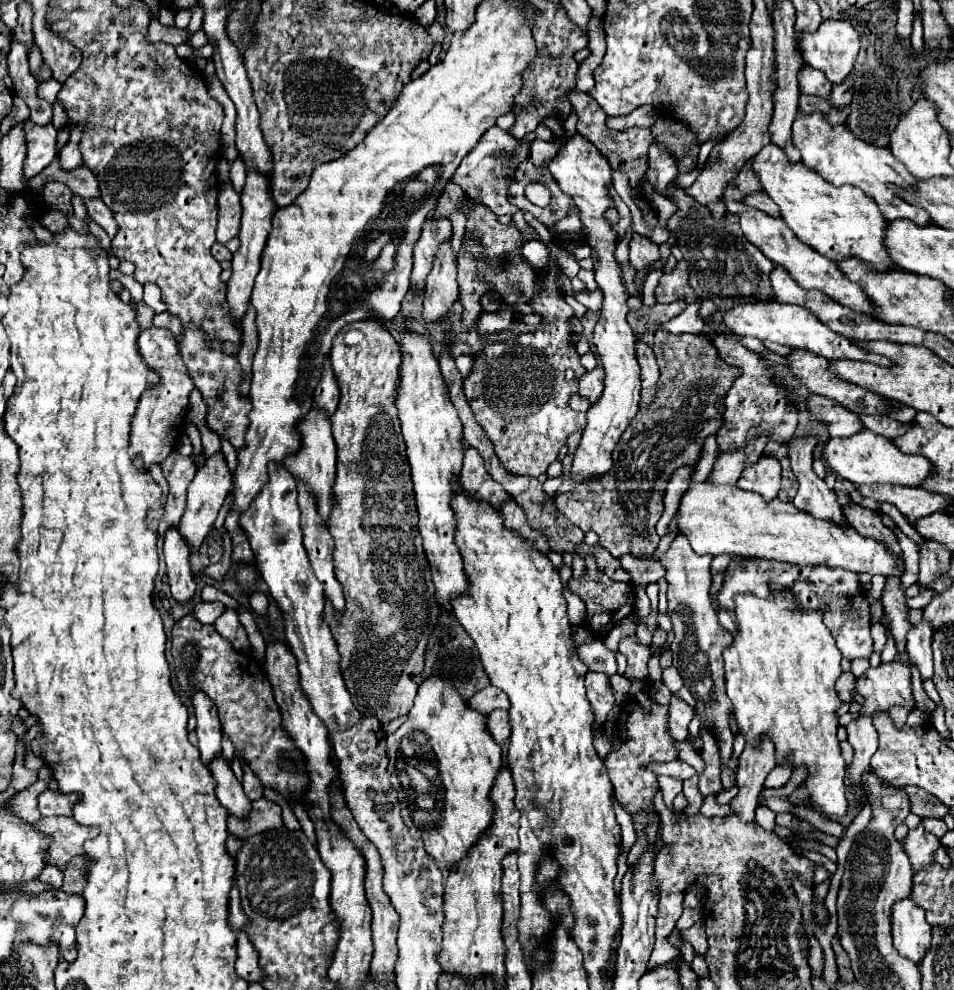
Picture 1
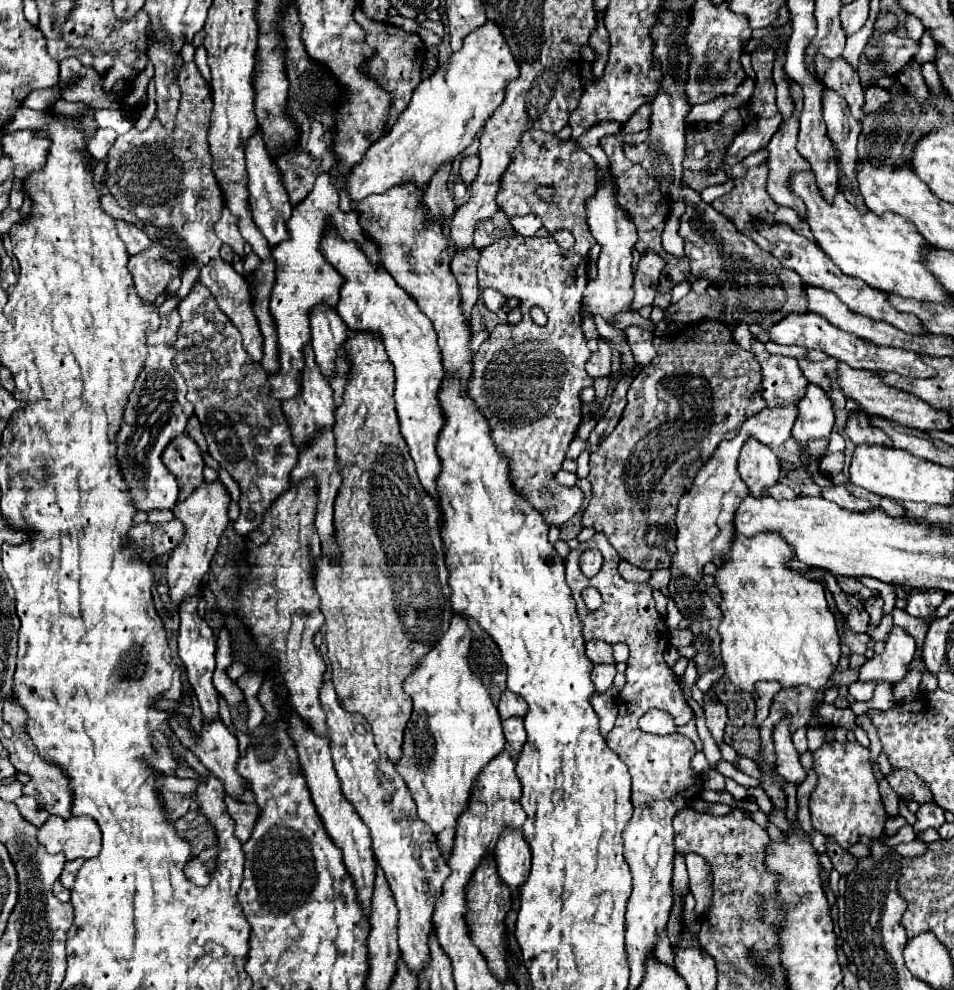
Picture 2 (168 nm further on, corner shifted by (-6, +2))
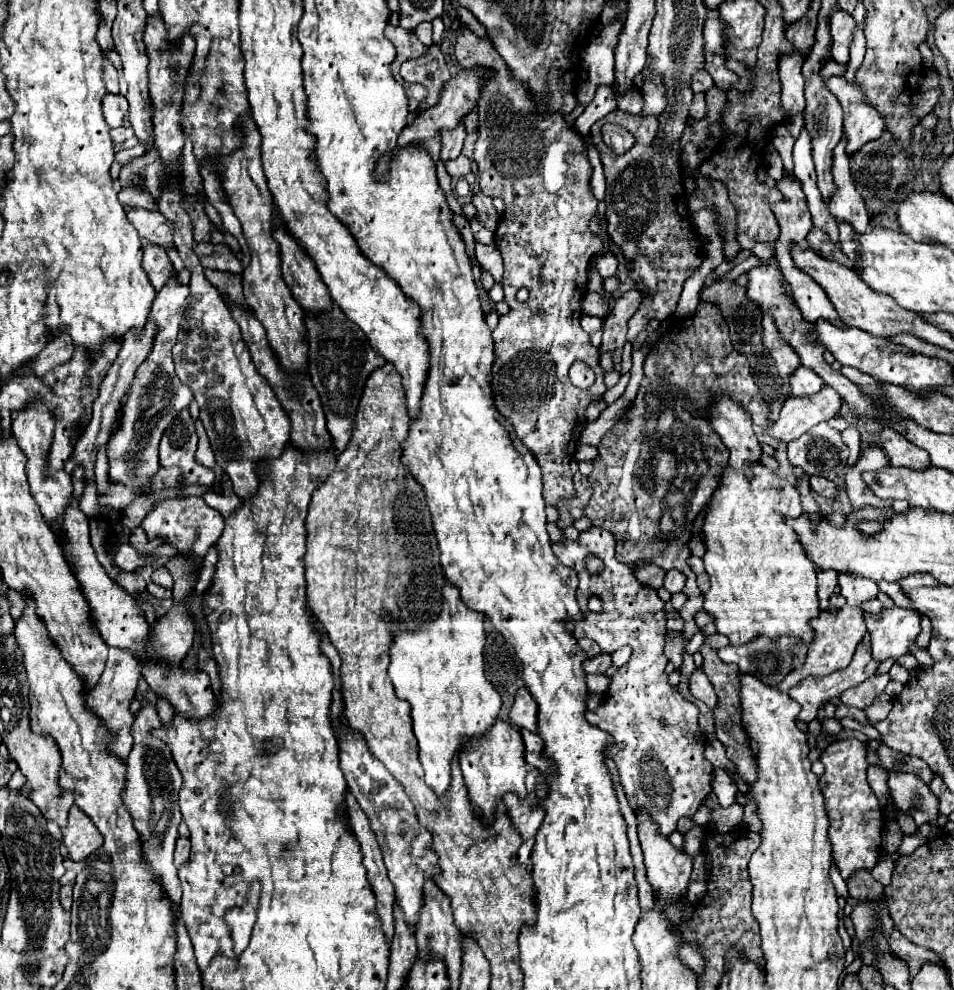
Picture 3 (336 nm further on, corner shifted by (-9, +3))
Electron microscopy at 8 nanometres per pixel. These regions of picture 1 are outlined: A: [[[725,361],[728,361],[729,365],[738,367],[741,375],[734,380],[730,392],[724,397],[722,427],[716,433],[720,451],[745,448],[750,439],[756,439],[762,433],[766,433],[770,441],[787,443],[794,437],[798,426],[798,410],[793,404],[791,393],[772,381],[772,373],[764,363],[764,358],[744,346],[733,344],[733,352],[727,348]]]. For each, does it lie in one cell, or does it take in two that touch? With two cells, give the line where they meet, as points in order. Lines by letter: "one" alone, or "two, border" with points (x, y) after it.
A: one

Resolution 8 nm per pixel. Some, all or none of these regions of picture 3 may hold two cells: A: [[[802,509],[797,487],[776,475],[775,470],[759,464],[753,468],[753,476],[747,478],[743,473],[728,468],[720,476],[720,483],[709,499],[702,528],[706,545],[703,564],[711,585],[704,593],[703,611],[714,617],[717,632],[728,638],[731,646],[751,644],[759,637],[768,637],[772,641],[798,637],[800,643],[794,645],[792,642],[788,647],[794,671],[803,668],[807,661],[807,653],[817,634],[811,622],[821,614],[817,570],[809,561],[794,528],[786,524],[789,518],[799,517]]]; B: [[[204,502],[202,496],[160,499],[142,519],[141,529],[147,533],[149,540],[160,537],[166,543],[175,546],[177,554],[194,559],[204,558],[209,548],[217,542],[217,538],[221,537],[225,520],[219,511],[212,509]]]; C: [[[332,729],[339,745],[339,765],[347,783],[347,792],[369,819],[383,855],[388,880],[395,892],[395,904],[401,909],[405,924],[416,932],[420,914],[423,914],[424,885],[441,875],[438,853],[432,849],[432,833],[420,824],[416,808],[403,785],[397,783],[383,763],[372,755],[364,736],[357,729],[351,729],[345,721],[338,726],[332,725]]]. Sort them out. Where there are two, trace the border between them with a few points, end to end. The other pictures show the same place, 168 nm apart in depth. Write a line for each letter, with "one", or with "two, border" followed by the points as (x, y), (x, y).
A: one
B: one
C: one

